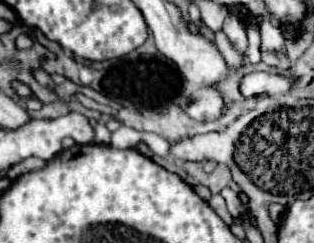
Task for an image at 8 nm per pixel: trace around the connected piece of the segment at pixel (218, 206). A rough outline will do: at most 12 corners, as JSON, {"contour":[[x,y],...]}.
{"contour":[[213,195],[209,205],[227,225],[233,225],[225,199]]}

